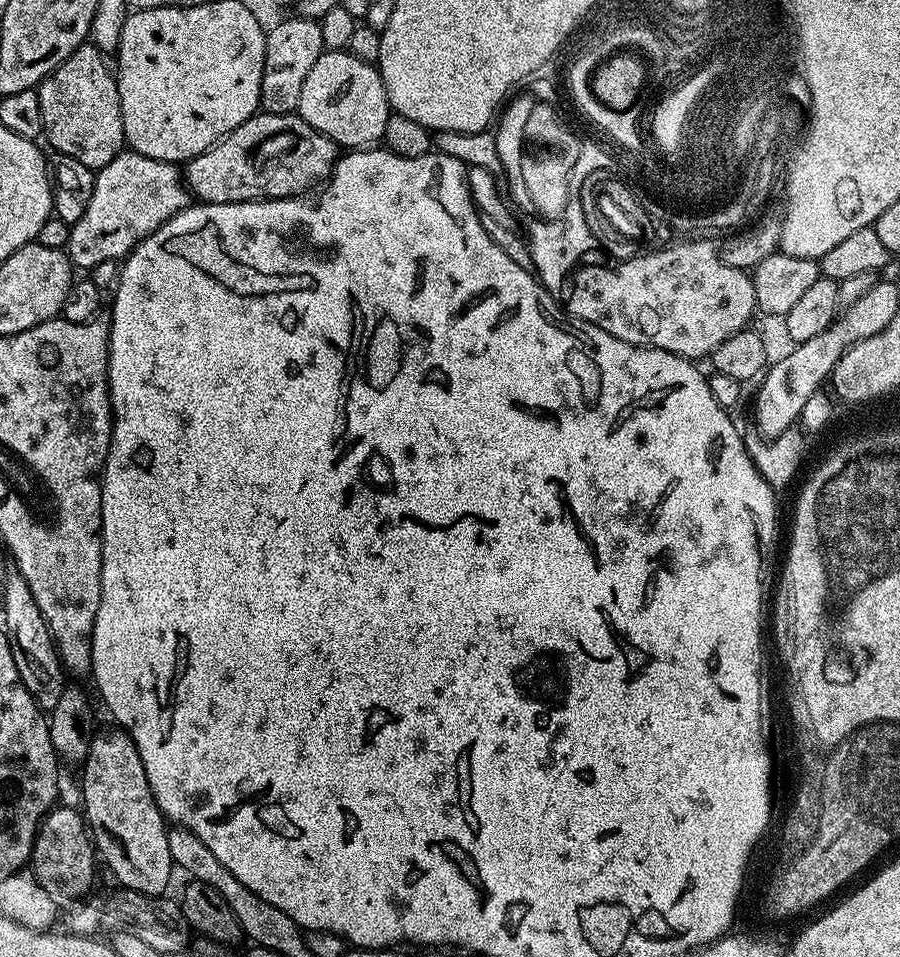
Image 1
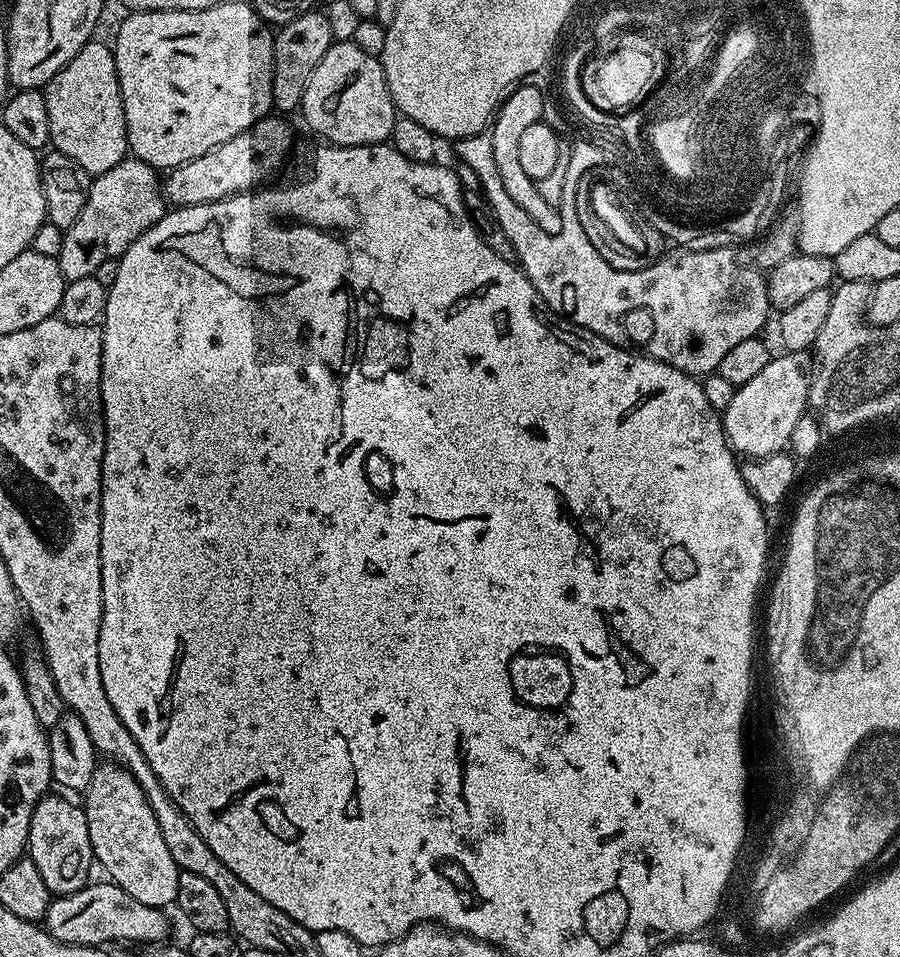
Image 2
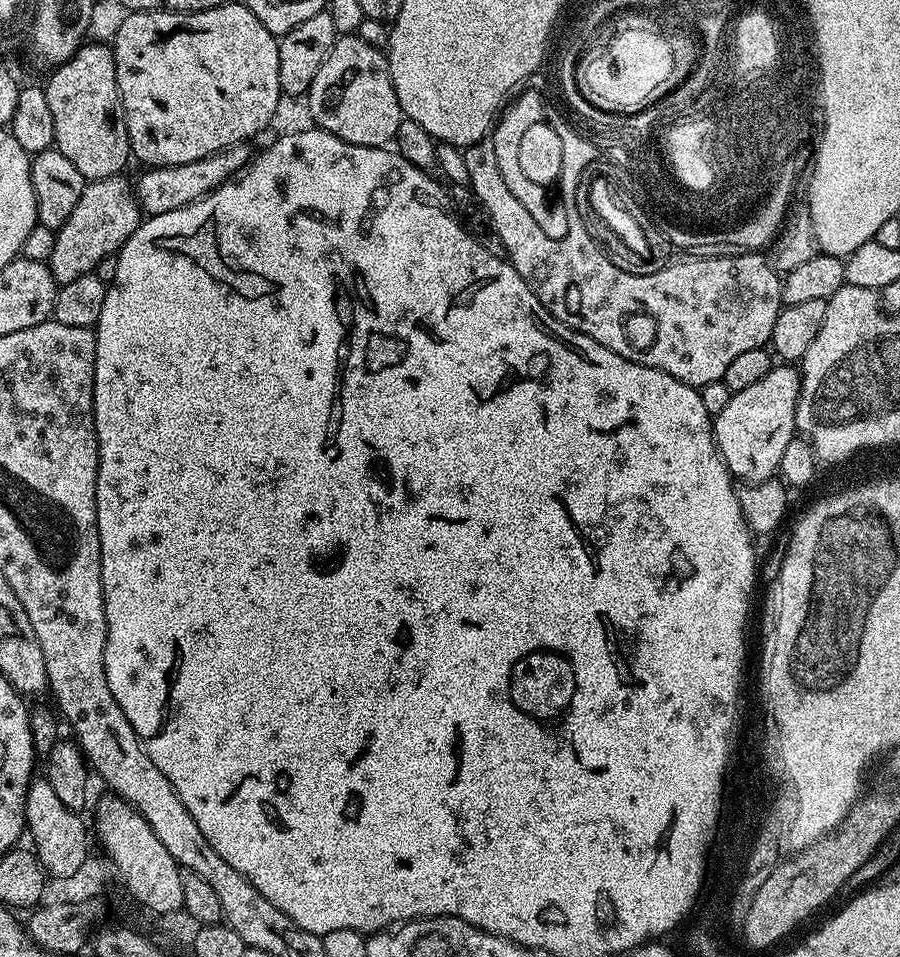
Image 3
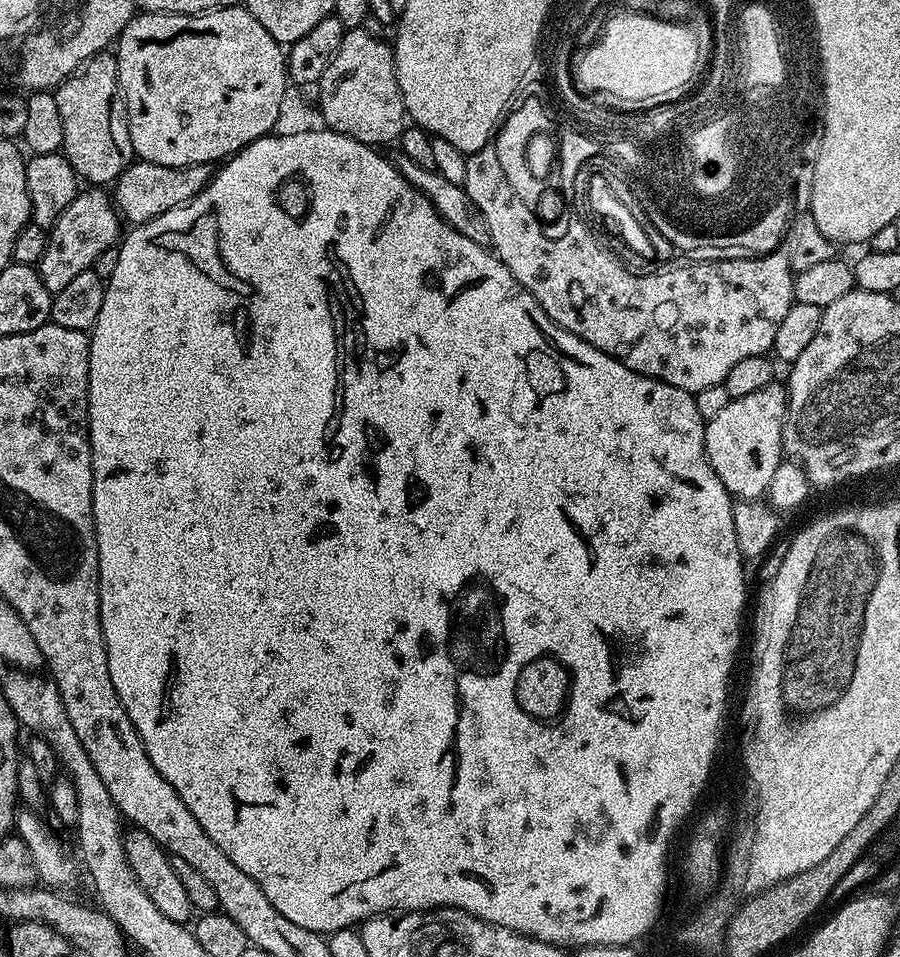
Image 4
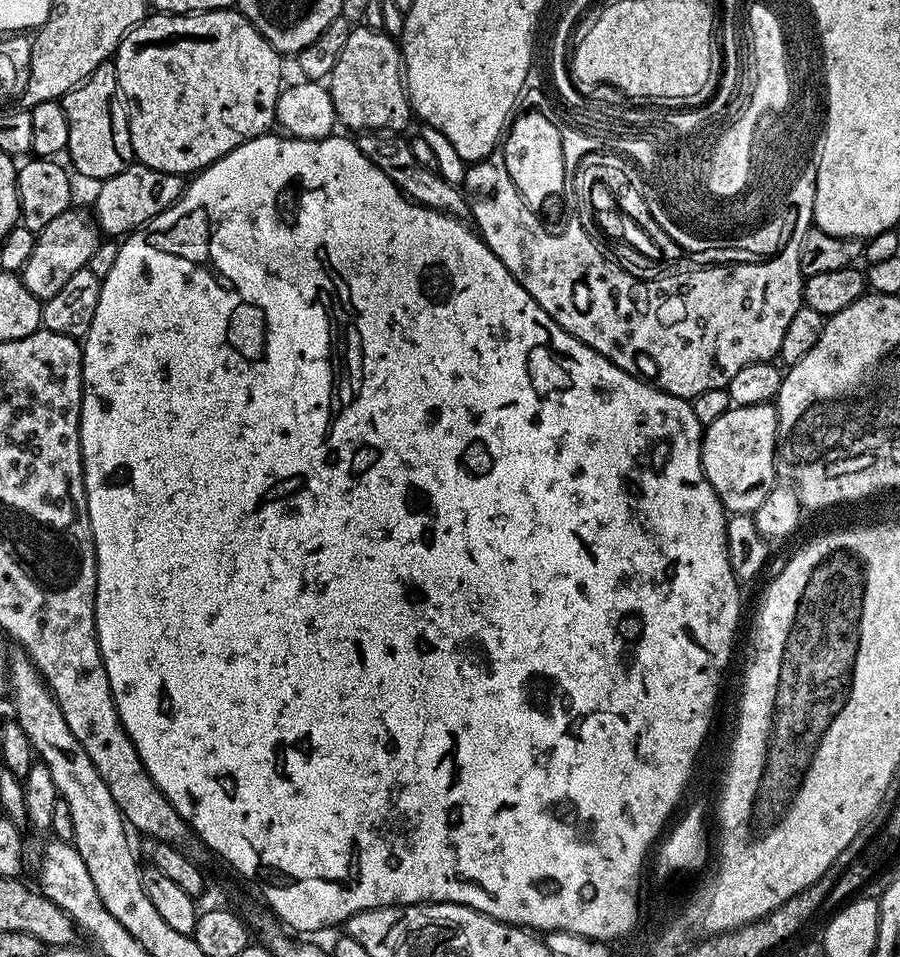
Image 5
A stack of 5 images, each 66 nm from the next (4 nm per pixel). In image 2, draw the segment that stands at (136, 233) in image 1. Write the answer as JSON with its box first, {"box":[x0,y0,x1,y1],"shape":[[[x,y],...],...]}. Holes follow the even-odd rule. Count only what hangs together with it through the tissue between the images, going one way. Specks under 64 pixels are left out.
{"box":[59,158,166,281],"shape":[[[126,158],[110,170],[93,179],[86,206],[78,214],[78,222],[67,228],[59,254],[60,269],[65,281],[94,276],[106,259],[123,256],[150,226],[160,221],[166,211],[162,195],[162,180],[157,169],[135,158]],[[157,176],[157,177],[156,177]]]}

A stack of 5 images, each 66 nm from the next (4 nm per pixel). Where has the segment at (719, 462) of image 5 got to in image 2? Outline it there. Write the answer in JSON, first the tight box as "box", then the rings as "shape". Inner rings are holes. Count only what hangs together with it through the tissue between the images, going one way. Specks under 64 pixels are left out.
{"box":[722,351,814,458],"shape":[[[781,351],[779,355],[773,355],[766,362],[766,367],[755,378],[750,378],[750,382],[737,387],[734,399],[730,401],[730,406],[726,406],[726,410],[722,414],[724,433],[728,443],[731,444],[733,452],[741,457],[763,458],[773,456],[776,452],[785,451],[788,448],[790,434],[794,434],[794,426],[798,426],[800,419],[809,411],[808,395],[812,382],[809,373],[814,368],[813,357],[808,352]]]}

